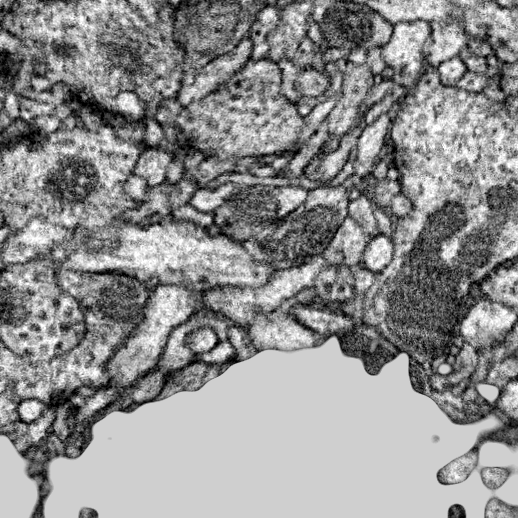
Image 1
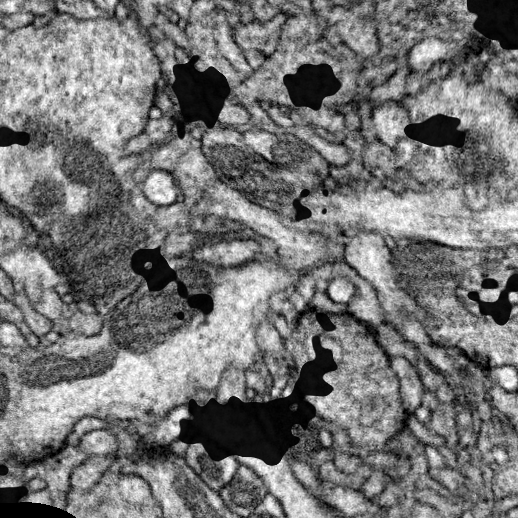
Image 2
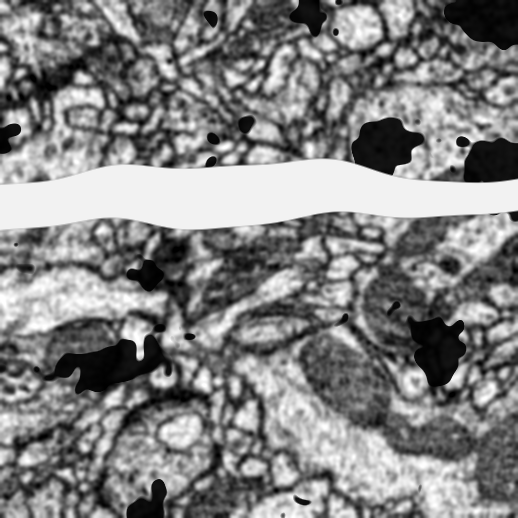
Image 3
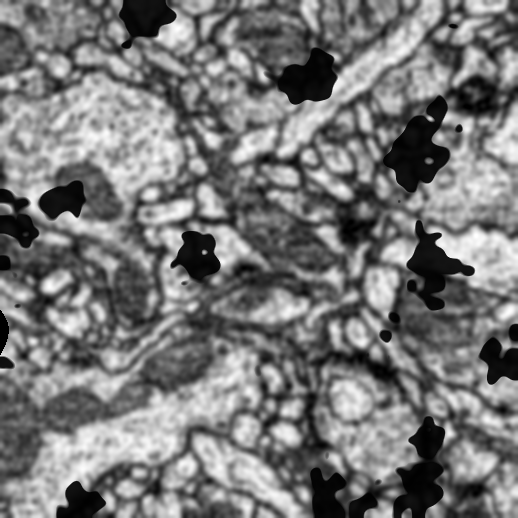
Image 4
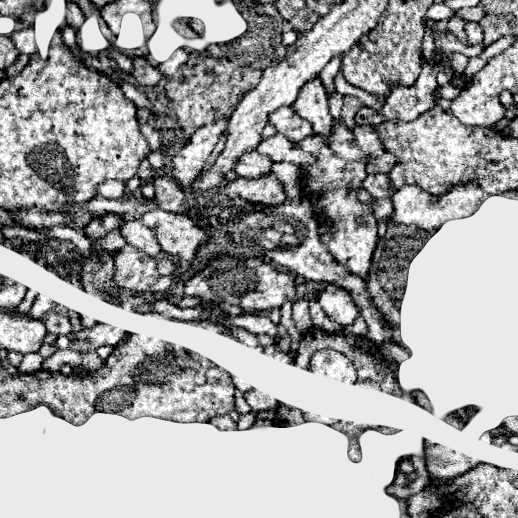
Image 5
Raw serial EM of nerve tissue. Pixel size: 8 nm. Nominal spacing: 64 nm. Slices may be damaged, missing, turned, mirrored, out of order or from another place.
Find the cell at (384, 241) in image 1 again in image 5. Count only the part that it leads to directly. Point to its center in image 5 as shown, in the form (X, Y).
(136, 235)

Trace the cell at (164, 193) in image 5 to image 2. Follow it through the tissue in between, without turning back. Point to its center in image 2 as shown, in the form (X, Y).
(193, 176)

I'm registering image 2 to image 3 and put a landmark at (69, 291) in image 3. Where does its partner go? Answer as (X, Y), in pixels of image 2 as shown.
(431, 208)

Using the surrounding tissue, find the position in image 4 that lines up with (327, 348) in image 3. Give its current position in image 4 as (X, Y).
(192, 343)

